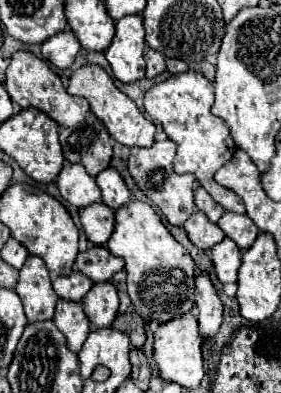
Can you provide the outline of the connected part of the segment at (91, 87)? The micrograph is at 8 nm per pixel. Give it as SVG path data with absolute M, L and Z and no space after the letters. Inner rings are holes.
M83 66L79 70L73 72L71 80L69 80L69 86L67 86L67 92L71 96L81 96L89 102L91 106L91 112L105 124L109 136L113 140L117 140L119 144L123 146L139 146L139 148L145 148L145 146L151 146L153 144L153 138L155 138L155 126L153 122L149 122L135 106L135 102L125 96L115 84L113 80L109 78L109 74L101 68L101 66Z

